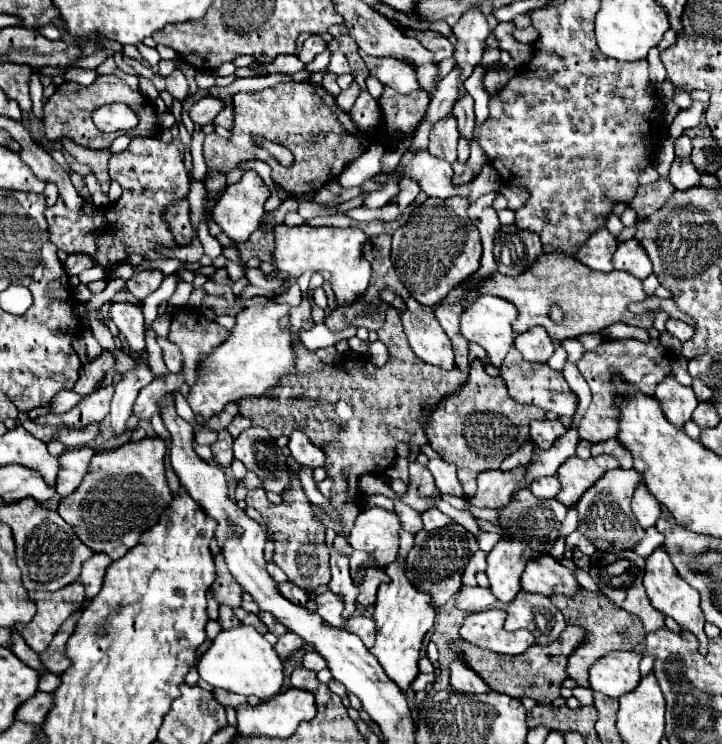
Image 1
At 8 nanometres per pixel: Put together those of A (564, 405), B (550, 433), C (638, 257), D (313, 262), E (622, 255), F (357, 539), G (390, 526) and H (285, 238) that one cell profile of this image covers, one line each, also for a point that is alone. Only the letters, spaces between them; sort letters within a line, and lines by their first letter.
A
B
C E
D H
F G

